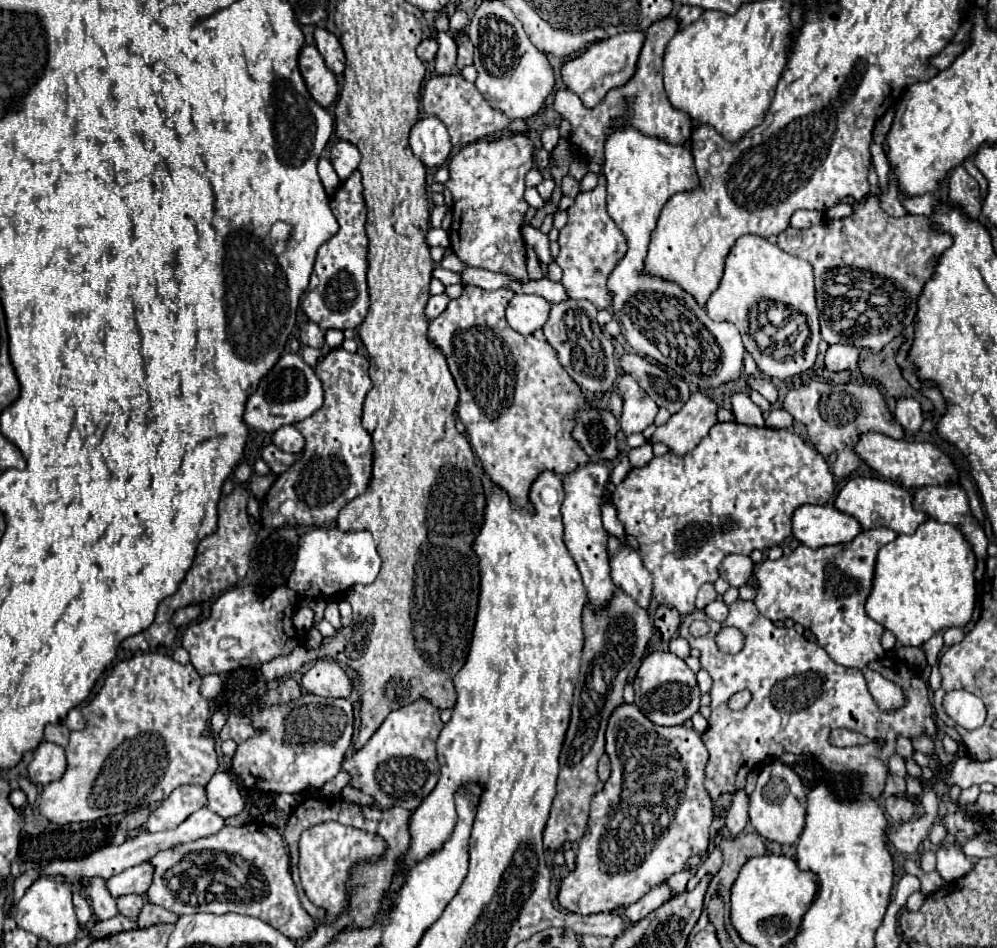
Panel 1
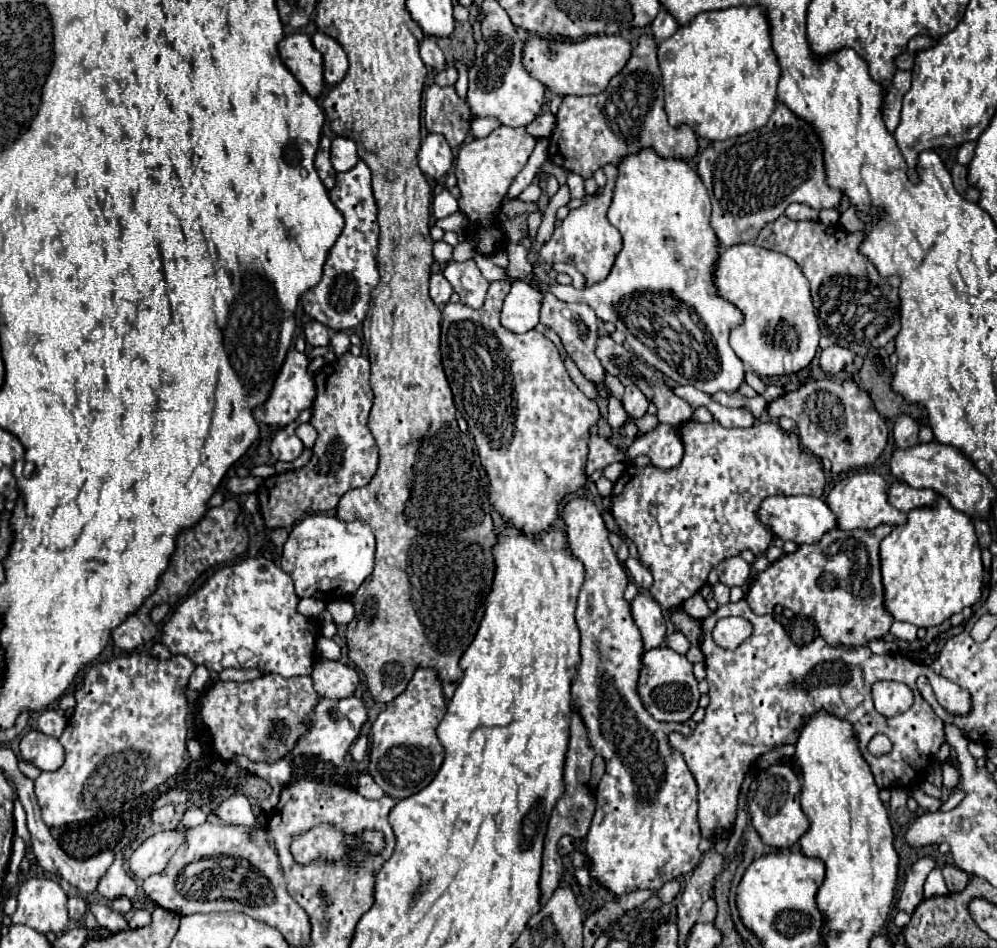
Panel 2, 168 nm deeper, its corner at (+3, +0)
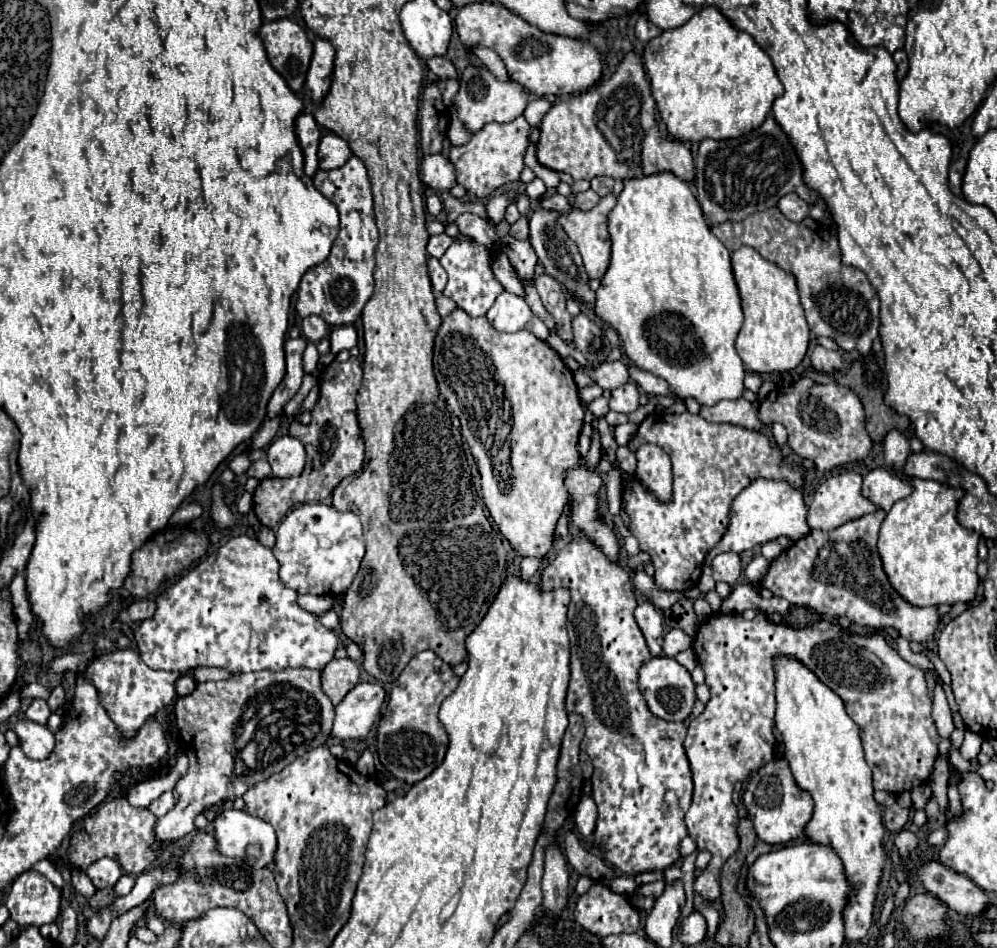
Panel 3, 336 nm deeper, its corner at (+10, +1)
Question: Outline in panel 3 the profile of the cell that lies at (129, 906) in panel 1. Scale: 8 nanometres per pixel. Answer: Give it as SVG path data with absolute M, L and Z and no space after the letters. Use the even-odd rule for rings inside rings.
M100 858L88 866L86 874L90 876L90 880L98 890L104 890L104 888L110 890L122 876L122 868L114 858Z

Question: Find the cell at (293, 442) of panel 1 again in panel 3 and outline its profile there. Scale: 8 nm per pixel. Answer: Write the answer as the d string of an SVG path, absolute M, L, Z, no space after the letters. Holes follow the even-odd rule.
M280 436L268 446L268 462L272 466L274 478L300 476L306 462L306 452L300 440L290 436Z

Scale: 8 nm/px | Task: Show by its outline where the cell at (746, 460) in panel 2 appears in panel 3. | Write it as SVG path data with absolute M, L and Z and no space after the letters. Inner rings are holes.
M654 412L650 416L646 416L644 422L638 426L638 432L628 442L628 450L638 448L640 444L646 444L646 442L660 446L670 456L670 460L674 464L674 500L670 504L662 504L638 480L630 480L624 486L624 504L626 504L626 512L630 514L630 520L632 520L630 532L634 532L634 536L638 538L640 550L650 552L652 564L656 568L656 574L654 574L656 586L664 588L664 590L686 592L698 584L700 566L702 566L708 550L714 544L718 544L718 540L722 538L722 532L726 532L730 500L742 488L746 488L746 484L750 484L752 480L756 480L760 476L786 480L792 486L802 486L802 482L804 482L802 474L794 472L790 466L786 466L782 462L782 452L776 446L772 446L770 440L762 432L748 430L748 428L734 426L734 424L706 422L700 414L690 414L690 412L656 414Z

